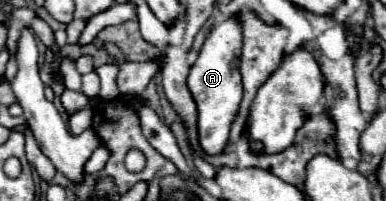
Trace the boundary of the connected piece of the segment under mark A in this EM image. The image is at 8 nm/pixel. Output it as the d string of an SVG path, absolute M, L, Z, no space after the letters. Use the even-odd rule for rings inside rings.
M231 16L209 32L187 76L187 88L197 104L199 144L205 154L221 154L225 150L229 128L231 122L235 120L235 110L239 110L239 102L243 96L243 86L239 86L239 70L235 70L235 66L239 66L239 46L241 46L239 22L235 16Z

